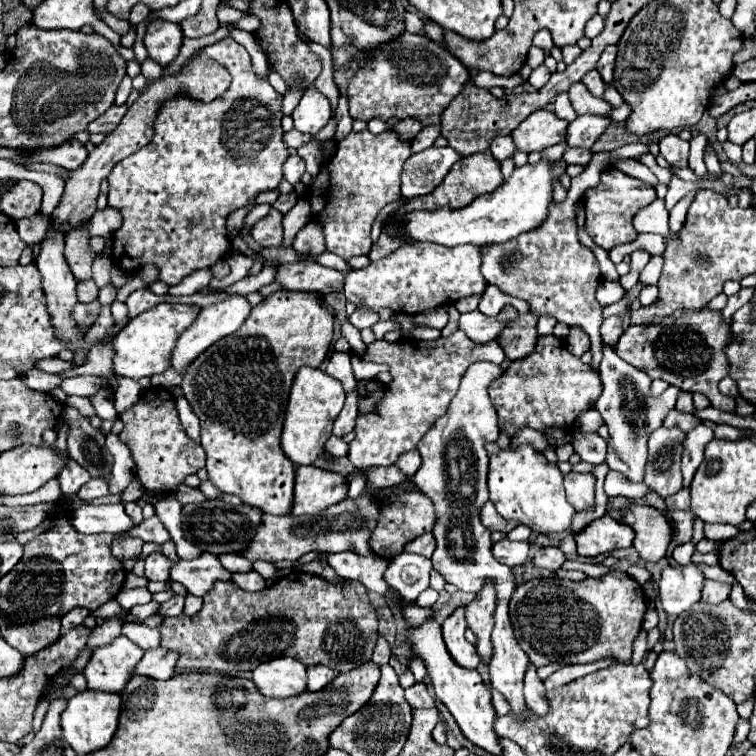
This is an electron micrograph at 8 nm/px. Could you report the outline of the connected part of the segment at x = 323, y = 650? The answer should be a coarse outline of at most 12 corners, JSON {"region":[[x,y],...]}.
{"region":[[290,572],[214,582],[166,618],[176,670],[254,670],[292,656],[342,674],[370,662],[360,582]]}

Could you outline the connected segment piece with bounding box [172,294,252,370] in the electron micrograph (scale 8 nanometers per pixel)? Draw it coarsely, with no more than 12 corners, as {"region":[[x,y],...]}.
{"region":[[242,294],[200,310],[180,336],[172,366],[188,366],[236,332],[252,304]]}

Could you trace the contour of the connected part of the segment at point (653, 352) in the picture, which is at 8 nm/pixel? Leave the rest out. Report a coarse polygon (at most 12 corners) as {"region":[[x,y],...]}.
{"region":[[704,306],[630,324],[616,342],[622,360],[714,408],[734,400],[730,322]]}

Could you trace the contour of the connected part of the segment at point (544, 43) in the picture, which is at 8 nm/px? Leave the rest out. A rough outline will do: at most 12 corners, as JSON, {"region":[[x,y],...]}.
{"region":[[546,28],[534,36],[534,44],[550,52],[554,42]]}

